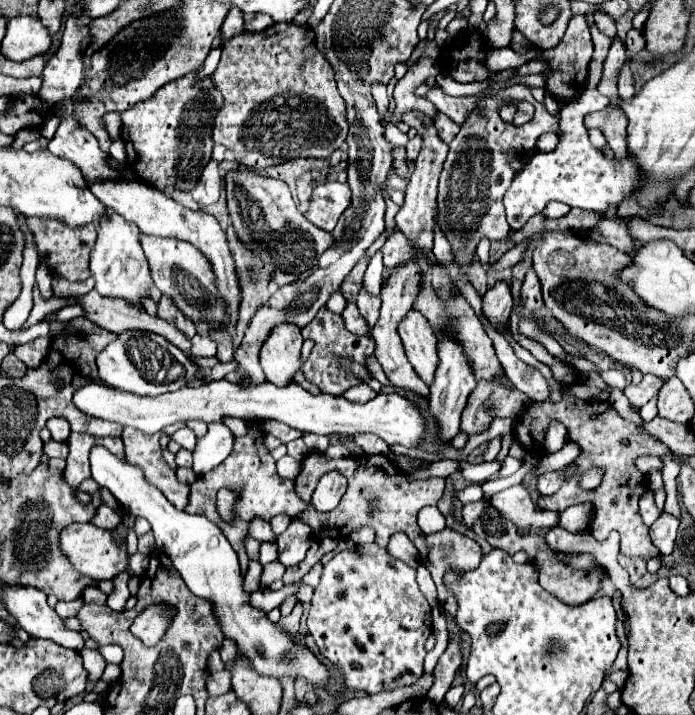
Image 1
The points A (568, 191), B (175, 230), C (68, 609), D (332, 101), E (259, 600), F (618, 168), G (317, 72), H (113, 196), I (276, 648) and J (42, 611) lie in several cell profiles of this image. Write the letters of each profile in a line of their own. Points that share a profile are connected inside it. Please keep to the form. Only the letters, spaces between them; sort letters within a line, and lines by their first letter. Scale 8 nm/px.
A F
B H
C
D G
E
I
J

